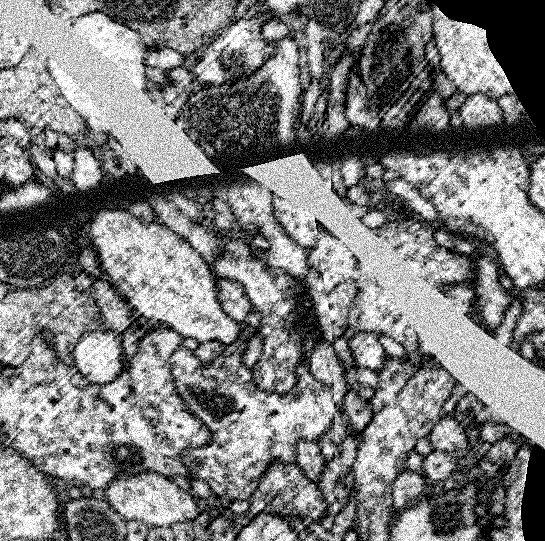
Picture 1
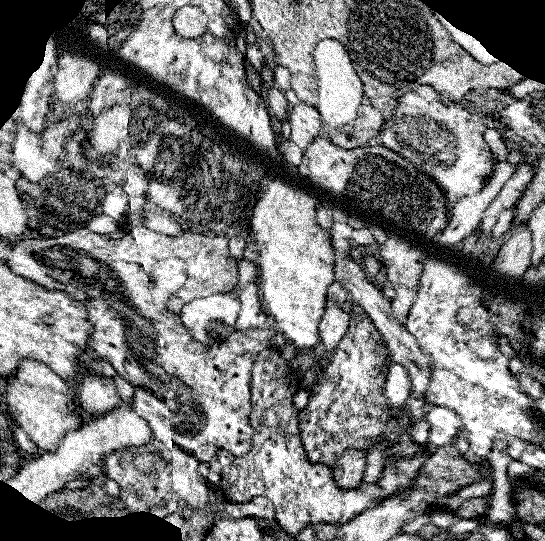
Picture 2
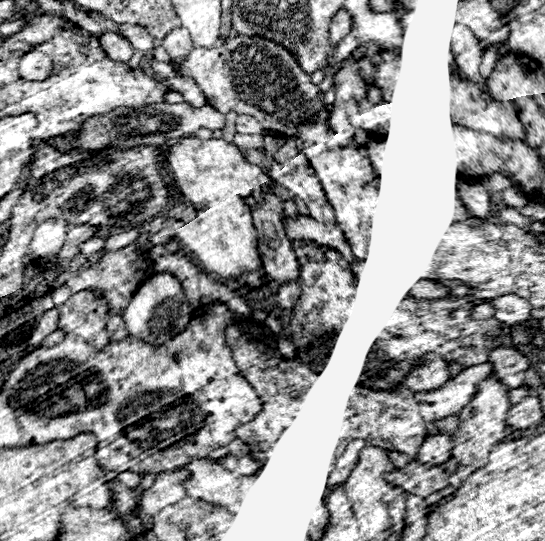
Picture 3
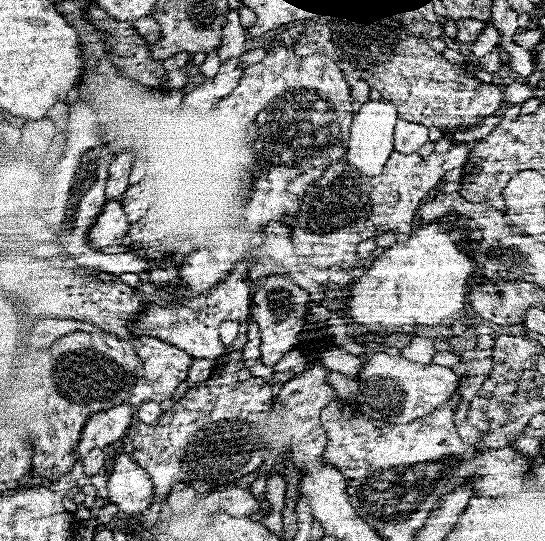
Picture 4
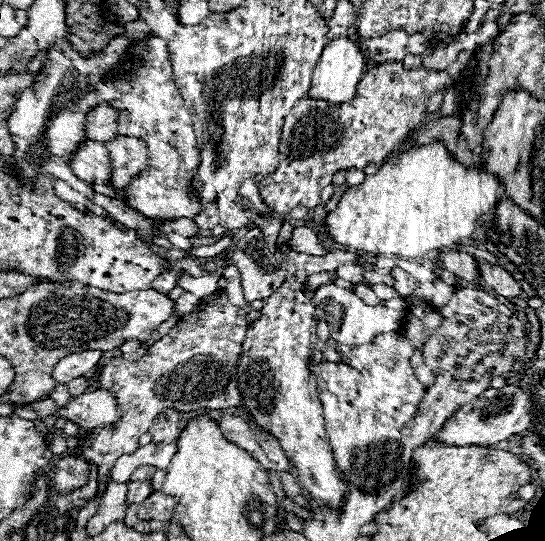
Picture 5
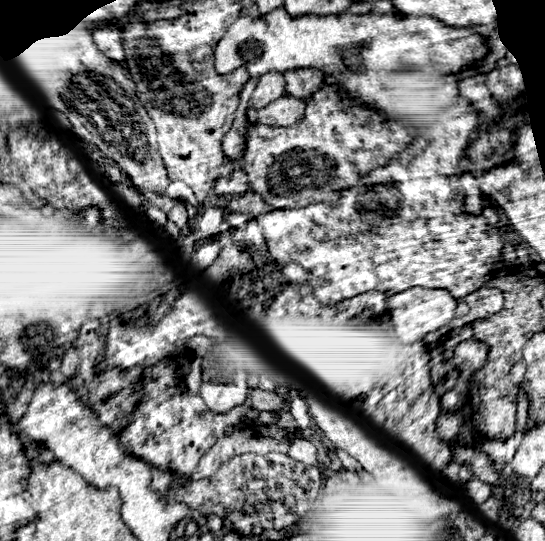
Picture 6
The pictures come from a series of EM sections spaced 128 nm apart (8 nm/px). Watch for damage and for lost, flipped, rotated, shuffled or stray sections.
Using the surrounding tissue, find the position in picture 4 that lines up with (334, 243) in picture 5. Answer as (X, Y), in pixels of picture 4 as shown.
(380, 309)

